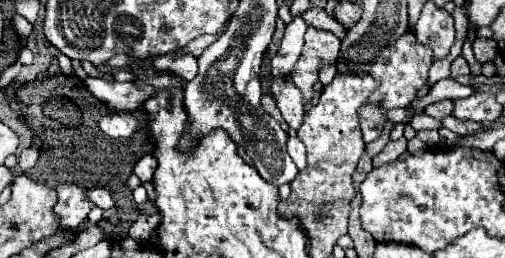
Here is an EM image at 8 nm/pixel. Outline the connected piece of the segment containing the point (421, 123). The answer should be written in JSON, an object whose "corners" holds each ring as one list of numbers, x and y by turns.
{"corners":[[418,114,416,118,412,118,410,126,414,130,438,130,442,126,442,120,436,120,436,118,430,118,428,114]]}

